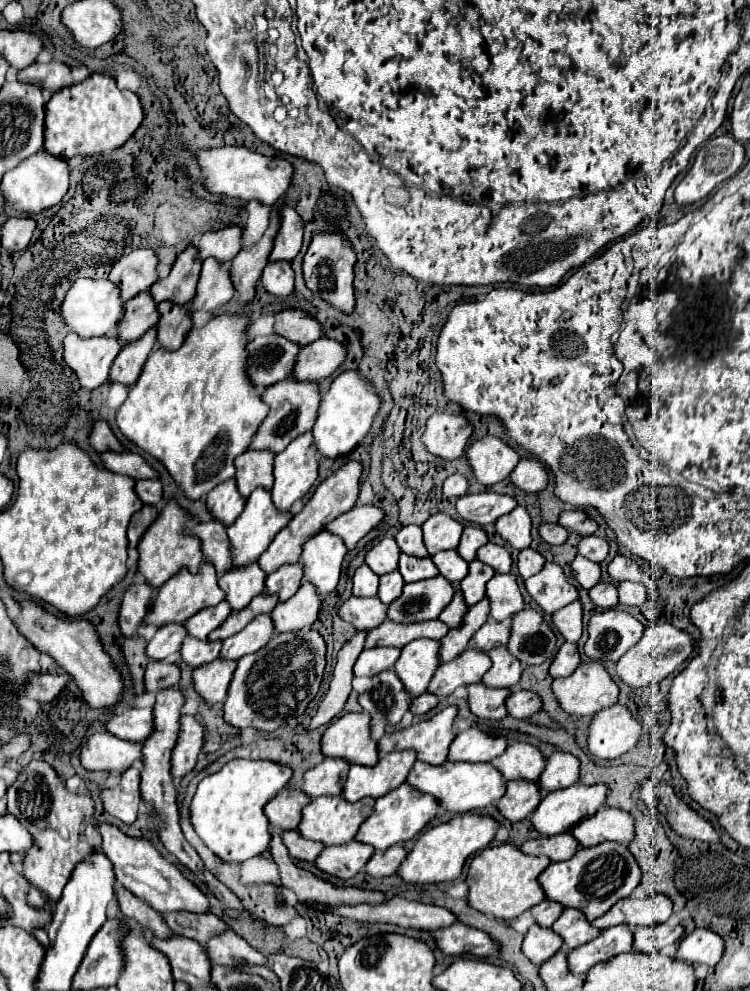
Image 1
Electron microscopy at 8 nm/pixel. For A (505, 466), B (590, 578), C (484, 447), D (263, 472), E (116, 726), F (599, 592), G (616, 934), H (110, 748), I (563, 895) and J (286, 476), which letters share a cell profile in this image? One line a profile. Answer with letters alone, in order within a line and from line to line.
A C
B
D
E
F
G
H
I
J

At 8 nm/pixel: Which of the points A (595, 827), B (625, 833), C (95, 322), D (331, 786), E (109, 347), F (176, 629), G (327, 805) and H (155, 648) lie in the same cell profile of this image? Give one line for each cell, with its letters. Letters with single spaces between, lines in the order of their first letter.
A B
C
D
E
F H
G

